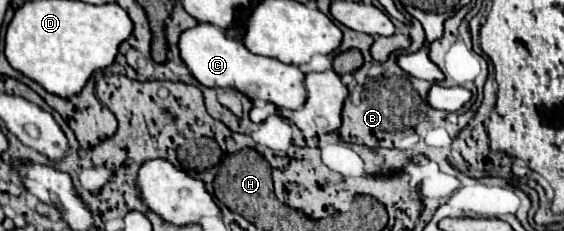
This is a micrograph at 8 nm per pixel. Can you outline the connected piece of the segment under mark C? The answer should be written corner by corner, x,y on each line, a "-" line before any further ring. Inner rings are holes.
199,23
193,29
187,29
179,41
181,59
193,73
193,77
205,87
223,87
243,93
251,101
273,103
275,107
299,109
307,101
305,73
291,63
281,63
273,57
263,57
251,53
241,41
235,41
225,35
219,27
209,23

